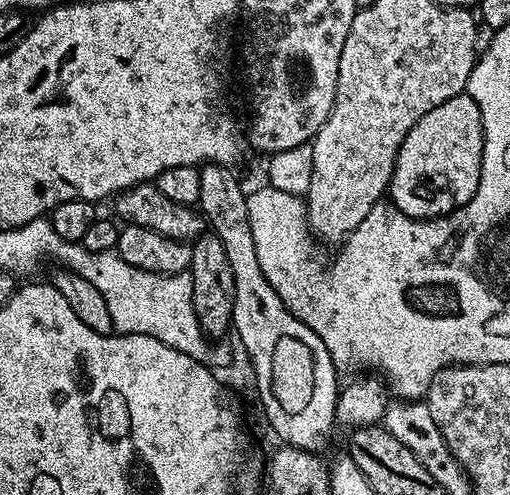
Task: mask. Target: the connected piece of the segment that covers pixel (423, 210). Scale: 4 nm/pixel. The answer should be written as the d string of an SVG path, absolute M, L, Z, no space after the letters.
M471 94L450 98L442 102L442 106L434 106L434 110L430 110L430 114L423 116L414 126L414 130L406 134L398 150L392 182L388 186L390 202L398 210L402 210L402 214L415 220L435 220L437 216L448 216L456 208L468 204L474 190L478 190L483 157L484 127L478 102L474 102Z

